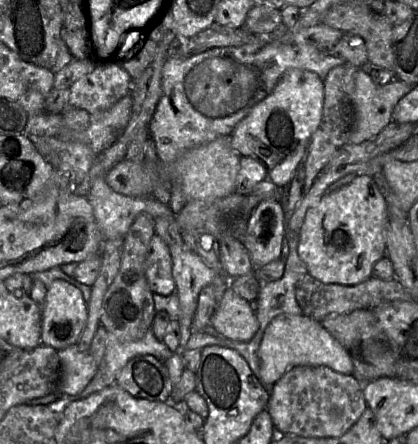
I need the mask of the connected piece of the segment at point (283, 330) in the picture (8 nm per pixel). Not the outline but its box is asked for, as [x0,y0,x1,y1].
[259,314,353,386]

